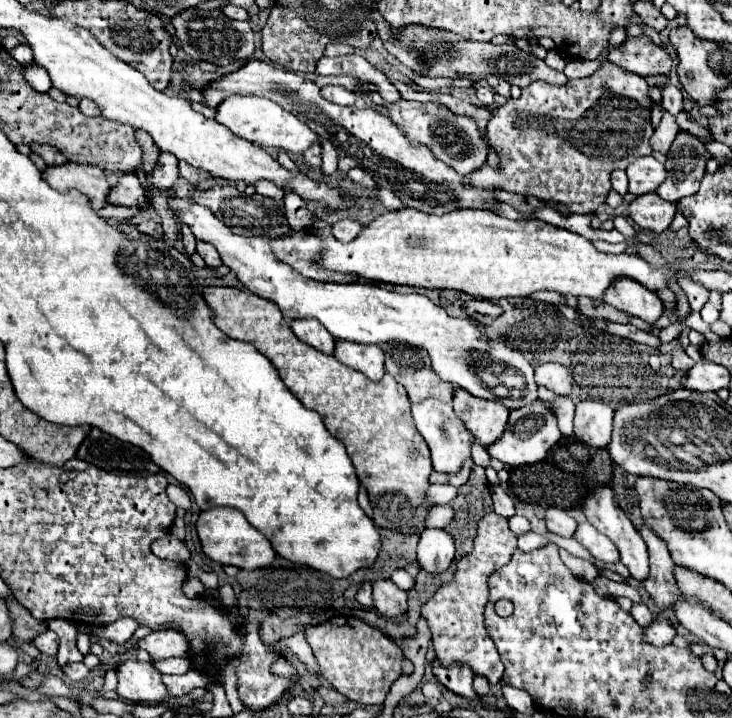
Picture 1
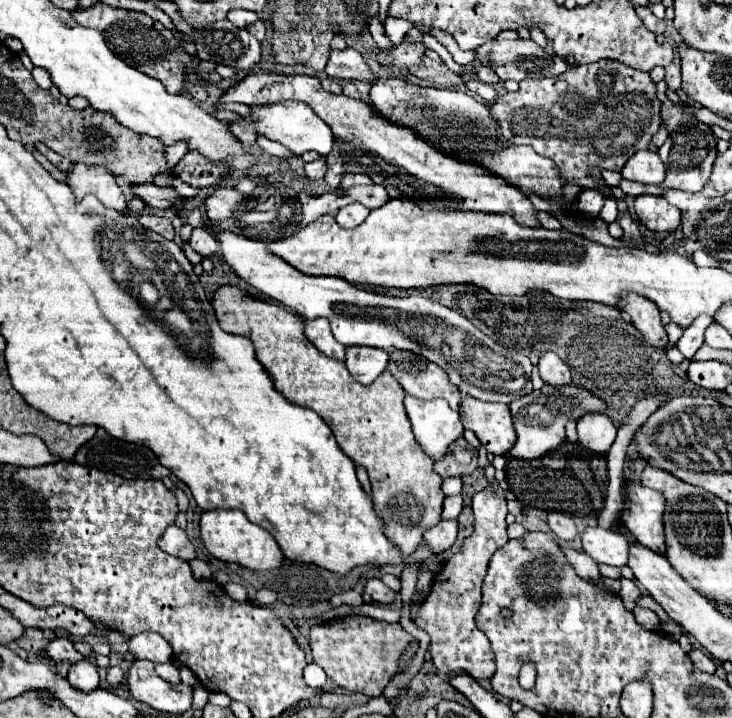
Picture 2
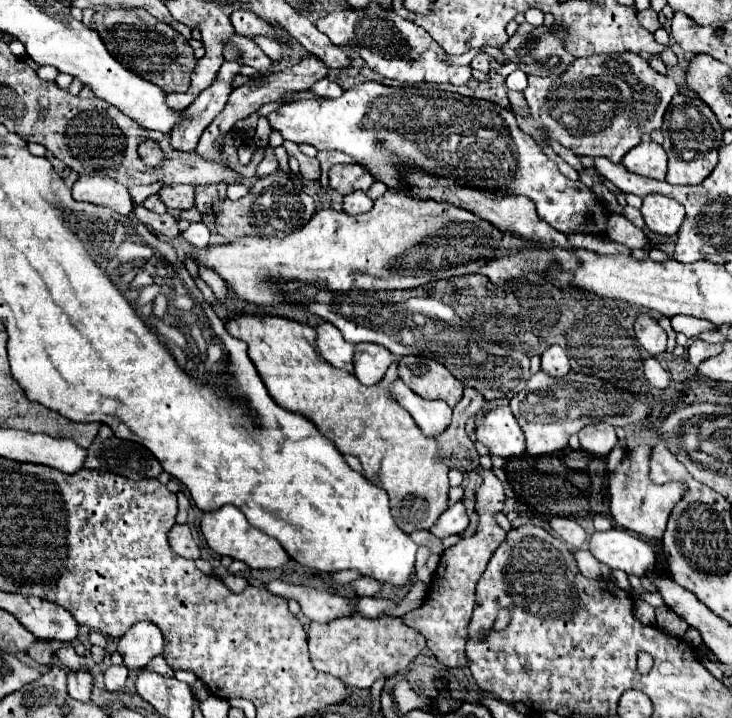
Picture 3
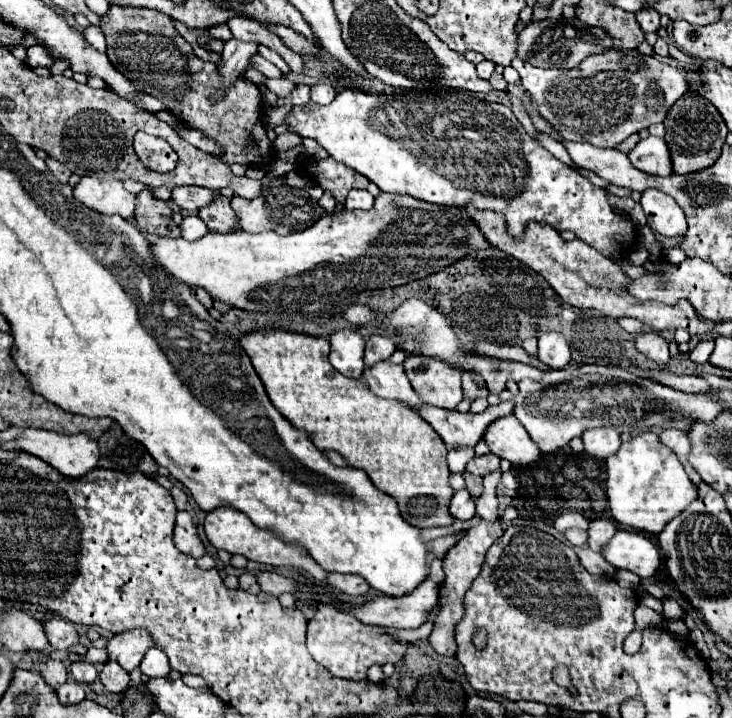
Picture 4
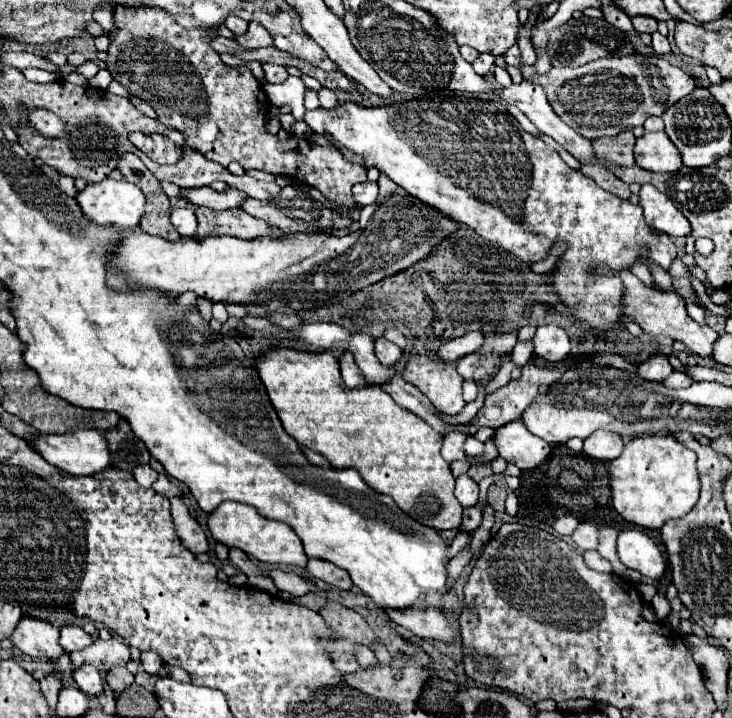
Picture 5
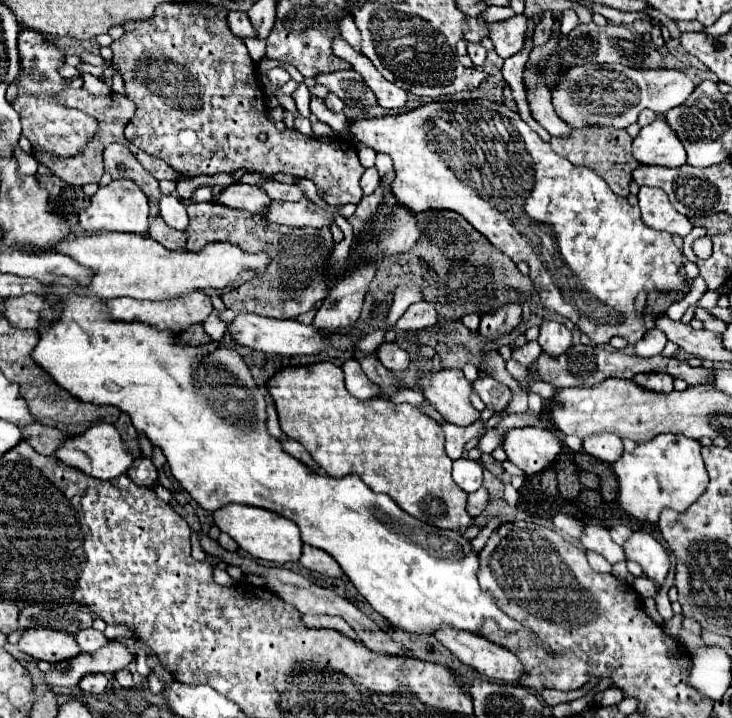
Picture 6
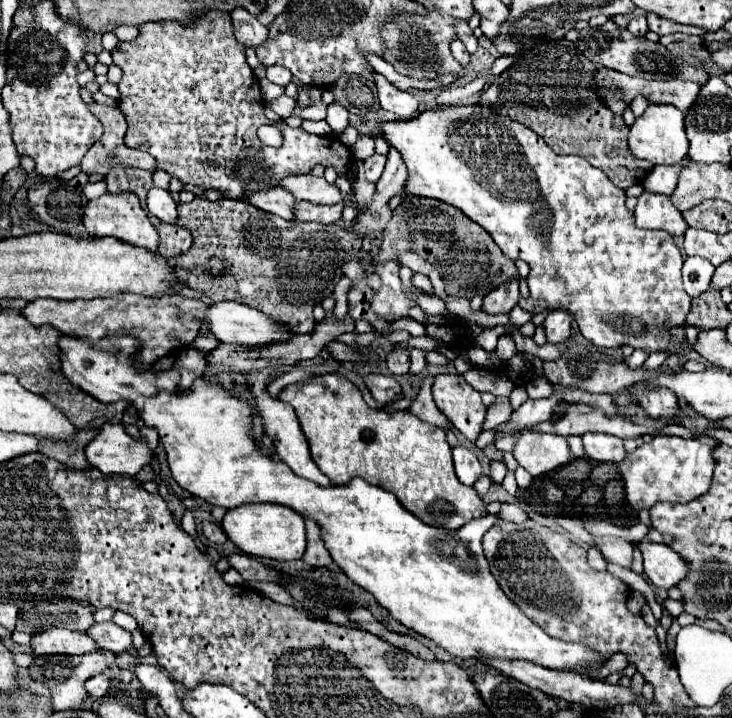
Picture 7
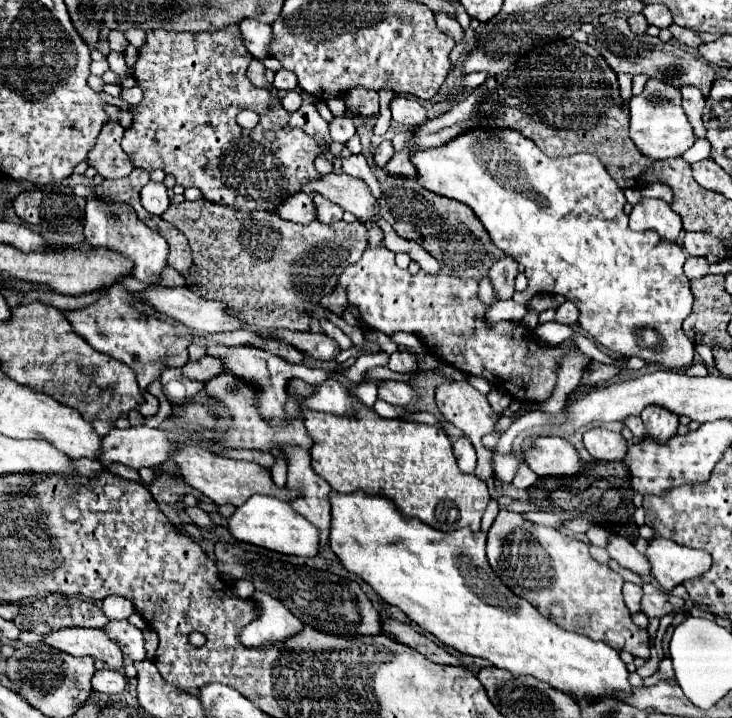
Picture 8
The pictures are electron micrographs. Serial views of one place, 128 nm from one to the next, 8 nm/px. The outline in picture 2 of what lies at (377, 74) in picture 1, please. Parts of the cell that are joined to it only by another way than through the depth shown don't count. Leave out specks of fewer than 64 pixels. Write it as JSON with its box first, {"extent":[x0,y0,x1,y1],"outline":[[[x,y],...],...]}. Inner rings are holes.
{"extent":[324,48,376,82],"outline":[[[354,48],[331,50],[324,72],[330,78],[348,78],[348,80],[368,80],[376,82],[372,72],[368,70],[362,54]]]}

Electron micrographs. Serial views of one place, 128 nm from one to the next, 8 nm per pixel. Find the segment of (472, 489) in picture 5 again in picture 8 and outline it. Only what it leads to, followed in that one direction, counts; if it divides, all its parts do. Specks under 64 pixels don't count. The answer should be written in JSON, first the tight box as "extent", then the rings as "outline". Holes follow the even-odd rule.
{"extent":[454,434,476,474],"outline":[[[464,434],[454,442],[454,454],[456,454],[458,466],[460,466],[462,472],[466,472],[466,474],[474,472],[474,468],[476,468],[476,450]]]}

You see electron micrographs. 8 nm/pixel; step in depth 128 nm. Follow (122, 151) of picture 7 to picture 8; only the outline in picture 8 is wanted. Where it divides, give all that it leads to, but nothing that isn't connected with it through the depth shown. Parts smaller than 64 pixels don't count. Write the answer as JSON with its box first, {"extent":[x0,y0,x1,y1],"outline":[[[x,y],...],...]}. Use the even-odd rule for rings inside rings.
{"extent":[88,122,132,180],"outline":[[[108,122],[100,132],[96,146],[88,154],[88,164],[98,170],[106,180],[124,178],[132,172],[132,164],[126,152],[120,148],[120,140],[124,136],[124,128],[118,122]]]}

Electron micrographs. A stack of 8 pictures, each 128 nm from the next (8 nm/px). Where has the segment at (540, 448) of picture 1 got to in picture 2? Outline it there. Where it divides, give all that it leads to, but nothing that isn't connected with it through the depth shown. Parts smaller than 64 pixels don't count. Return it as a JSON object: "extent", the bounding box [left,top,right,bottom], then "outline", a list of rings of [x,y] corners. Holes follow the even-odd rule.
{"extent":[510,384,608,458],"outline":[[[544,384],[540,390],[532,390],[530,394],[514,400],[510,404],[512,418],[514,418],[514,428],[516,428],[516,444],[510,450],[510,456],[514,458],[538,458],[556,446],[560,446],[566,440],[566,422],[568,420],[580,420],[584,414],[596,414],[596,412],[608,412],[608,404],[598,398],[594,392],[568,384],[568,386],[548,386]]]}

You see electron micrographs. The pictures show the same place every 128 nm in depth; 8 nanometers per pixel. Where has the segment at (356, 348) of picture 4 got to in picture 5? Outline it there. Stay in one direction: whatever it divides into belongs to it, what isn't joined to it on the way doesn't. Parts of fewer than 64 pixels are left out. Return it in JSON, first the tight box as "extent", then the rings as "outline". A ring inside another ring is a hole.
{"extent":[340,354,368,388],"outline":[[[342,354],[340,356],[340,372],[342,372],[342,380],[348,388],[364,388],[368,386],[368,382],[364,382],[360,368],[356,366],[352,354]]]}

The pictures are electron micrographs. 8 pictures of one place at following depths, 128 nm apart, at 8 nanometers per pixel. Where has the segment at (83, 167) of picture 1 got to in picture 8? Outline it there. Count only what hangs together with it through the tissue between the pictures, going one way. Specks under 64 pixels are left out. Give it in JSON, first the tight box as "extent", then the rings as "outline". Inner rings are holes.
{"extent":[84,200,168,282],"outline":[[[90,200],[86,204],[86,222],[84,222],[84,236],[90,248],[106,248],[118,252],[134,262],[132,278],[140,282],[160,282],[162,272],[168,266],[168,244],[166,240],[144,222],[138,220],[136,212],[128,204],[112,204],[102,200]]]}

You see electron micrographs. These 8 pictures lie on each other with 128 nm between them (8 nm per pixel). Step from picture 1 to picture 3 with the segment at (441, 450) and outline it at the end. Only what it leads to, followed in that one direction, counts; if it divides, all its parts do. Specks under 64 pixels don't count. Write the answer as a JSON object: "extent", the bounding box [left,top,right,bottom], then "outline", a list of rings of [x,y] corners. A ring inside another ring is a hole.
{"extent":[390,378,452,436],"outline":[[[396,378],[390,382],[390,396],[410,412],[414,422],[424,430],[428,436],[438,436],[448,428],[448,422],[452,418],[452,408],[446,406],[442,400],[424,400],[416,392],[412,392],[402,378]]]}

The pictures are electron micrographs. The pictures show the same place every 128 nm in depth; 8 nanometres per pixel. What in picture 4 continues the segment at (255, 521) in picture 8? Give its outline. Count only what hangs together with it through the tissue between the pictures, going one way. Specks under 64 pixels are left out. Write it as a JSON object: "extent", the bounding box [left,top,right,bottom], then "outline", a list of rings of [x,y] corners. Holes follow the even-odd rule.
{"extent":[204,508,326,582],"outline":[[[216,508],[212,512],[208,512],[206,520],[204,520],[204,530],[208,540],[212,542],[214,548],[218,550],[226,550],[230,554],[242,554],[248,560],[260,562],[260,564],[268,564],[268,566],[294,566],[294,568],[302,568],[306,570],[312,578],[316,578],[318,582],[326,582],[326,572],[306,554],[306,550],[298,544],[286,542],[284,538],[276,536],[274,532],[266,530],[266,528],[258,528],[252,524],[252,520],[234,508]]]}

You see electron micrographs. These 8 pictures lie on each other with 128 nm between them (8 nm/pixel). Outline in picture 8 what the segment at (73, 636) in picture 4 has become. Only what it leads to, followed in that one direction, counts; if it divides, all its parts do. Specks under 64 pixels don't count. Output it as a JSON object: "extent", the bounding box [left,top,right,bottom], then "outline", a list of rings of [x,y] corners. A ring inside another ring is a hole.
{"extent":[104,620,146,660],"outline":[[[110,620],[108,626],[104,628],[108,632],[108,636],[120,644],[122,652],[136,660],[144,660],[146,658],[146,648],[144,648],[144,634],[142,630],[138,630],[136,626],[132,626],[128,620]]]}

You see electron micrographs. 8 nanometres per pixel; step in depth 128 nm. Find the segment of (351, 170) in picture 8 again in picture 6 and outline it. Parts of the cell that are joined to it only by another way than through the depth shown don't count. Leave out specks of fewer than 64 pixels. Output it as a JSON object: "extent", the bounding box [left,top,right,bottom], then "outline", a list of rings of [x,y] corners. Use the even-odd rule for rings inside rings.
{"extent":[350,100,686,344],"outline":[[[470,100],[470,102],[432,102],[432,104],[424,104],[416,110],[404,112],[404,114],[394,114],[394,116],[382,116],[382,118],[356,118],[354,122],[350,122],[350,132],[354,136],[354,140],[374,148],[376,152],[386,152],[392,156],[394,160],[394,170],[396,170],[396,178],[391,184],[391,189],[396,196],[396,200],[410,208],[412,212],[420,212],[420,210],[454,210],[460,216],[464,216],[480,234],[484,234],[500,252],[504,252],[508,258],[512,258],[512,262],[520,262],[524,260],[530,266],[530,280],[540,296],[540,304],[548,310],[554,310],[562,316],[566,316],[568,320],[572,320],[594,344],[608,344],[612,336],[622,336],[628,344],[636,344],[638,340],[642,340],[646,336],[646,326],[644,326],[644,314],[636,312],[634,304],[636,298],[640,294],[640,290],[646,290],[648,294],[658,290],[658,292],[680,292],[682,286],[686,284],[686,280],[680,276],[680,268],[684,264],[684,256],[682,252],[674,246],[672,236],[668,232],[656,232],[648,226],[642,224],[640,220],[640,208],[638,206],[630,206],[626,198],[618,196],[612,192],[612,188],[604,182],[604,178],[600,178],[592,168],[586,166],[576,166],[568,160],[564,160],[562,156],[558,156],[548,142],[544,142],[522,118],[518,112],[510,110],[508,106],[504,106],[502,102],[494,102],[494,100]]]}

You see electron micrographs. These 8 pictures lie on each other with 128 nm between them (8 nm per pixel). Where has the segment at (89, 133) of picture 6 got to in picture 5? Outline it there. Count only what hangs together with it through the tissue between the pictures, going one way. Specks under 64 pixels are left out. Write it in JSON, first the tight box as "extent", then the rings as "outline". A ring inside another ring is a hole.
{"extent":[28,108,64,138],"outline":[[[44,108],[32,110],[28,114],[28,124],[40,134],[44,134],[44,138],[58,138],[64,132],[64,120]]]}

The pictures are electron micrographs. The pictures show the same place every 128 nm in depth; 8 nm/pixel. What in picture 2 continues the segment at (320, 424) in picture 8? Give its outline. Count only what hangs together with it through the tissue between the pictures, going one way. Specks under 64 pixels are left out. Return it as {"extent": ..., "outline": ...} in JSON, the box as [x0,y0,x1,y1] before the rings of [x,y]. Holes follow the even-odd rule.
{"extent":[214,286,444,556],"outline":[[[222,286],[214,294],[214,310],[216,318],[220,322],[220,328],[224,332],[246,336],[254,342],[258,362],[264,366],[264,370],[270,374],[274,388],[292,404],[304,406],[314,410],[334,432],[336,442],[340,450],[354,460],[354,464],[360,464],[368,470],[370,484],[372,484],[372,500],[376,502],[376,510],[380,512],[384,524],[386,524],[386,536],[392,538],[392,542],[404,552],[404,556],[410,556],[416,550],[416,544],[422,540],[422,534],[436,526],[442,518],[442,502],[444,492],[440,490],[442,478],[432,468],[432,458],[422,452],[420,444],[416,442],[412,434],[412,426],[408,422],[408,414],[404,410],[404,388],[396,382],[396,378],[386,370],[380,374],[370,386],[362,386],[356,382],[346,366],[338,360],[332,360],[324,356],[316,346],[310,344],[310,340],[304,336],[304,320],[296,314],[288,312],[282,306],[266,304],[262,300],[250,298],[246,292],[234,288],[234,286]]]}

